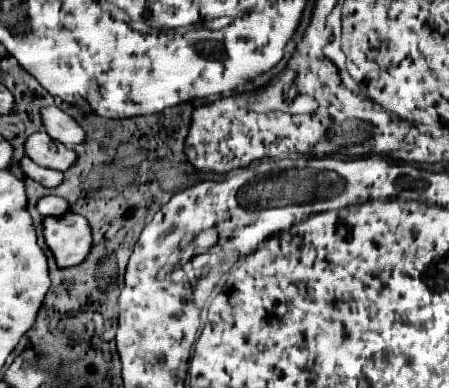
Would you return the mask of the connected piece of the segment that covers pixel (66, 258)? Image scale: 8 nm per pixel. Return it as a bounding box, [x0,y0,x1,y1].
[42,212,92,268]

